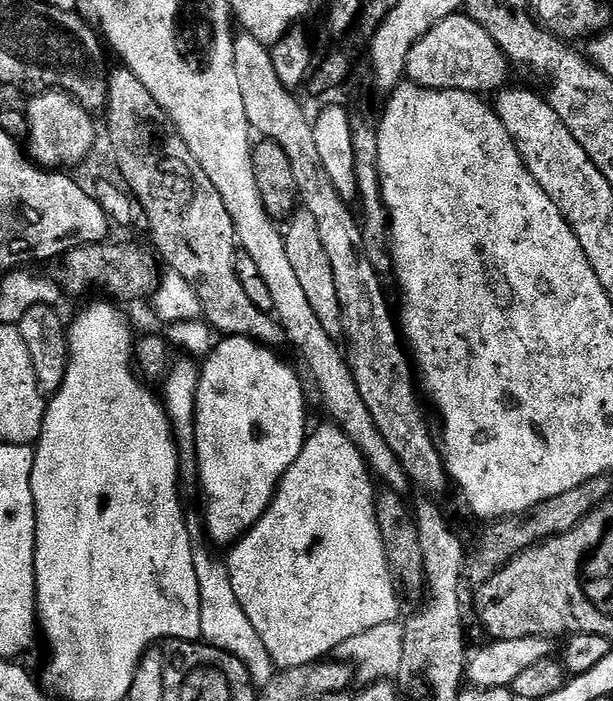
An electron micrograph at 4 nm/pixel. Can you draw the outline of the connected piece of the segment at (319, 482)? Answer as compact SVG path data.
M335 423L324 424L316 433L314 432L305 439L302 454L296 459L294 466L290 466L288 473L280 480L276 497L273 498L271 506L264 511L264 517L231 545L232 553L229 554L228 560L226 559L228 577L234 586L234 594L240 605L246 610L254 630L258 630L268 651L268 657L272 659L273 665L280 670L317 663L329 654L335 653L336 647L342 642L354 638L366 630L374 630L374 626L391 624L397 619L396 612L390 608L390 605L394 602L397 603L398 589L392 579L392 573L388 571L388 555L384 549L384 535L380 532L380 520L378 515L376 516L376 492L372 489L374 476L354 441Z

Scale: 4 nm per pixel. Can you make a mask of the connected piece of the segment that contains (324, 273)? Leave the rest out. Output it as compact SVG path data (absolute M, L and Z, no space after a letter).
M298 206L284 232L286 256L293 266L296 280L305 291L306 300L315 313L324 330L333 338L343 333L343 305L338 296L338 285L335 284L329 253L320 238L316 218L306 207Z

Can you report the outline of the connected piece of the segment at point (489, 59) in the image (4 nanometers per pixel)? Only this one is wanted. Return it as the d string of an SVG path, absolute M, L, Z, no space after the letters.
M457 12L431 28L410 50L407 79L420 88L458 89L463 92L495 93L506 83L509 61L489 32L471 16Z

